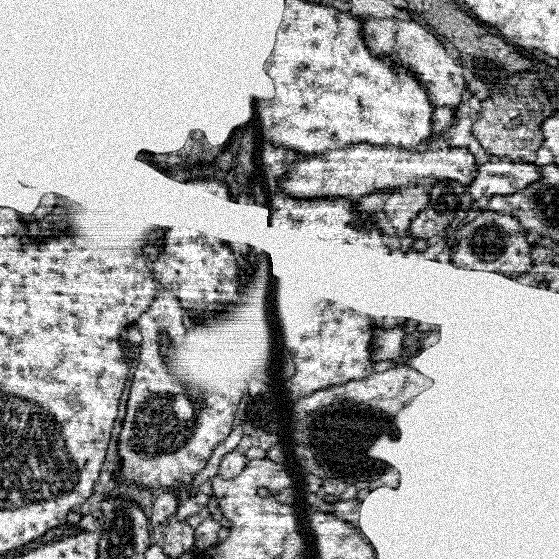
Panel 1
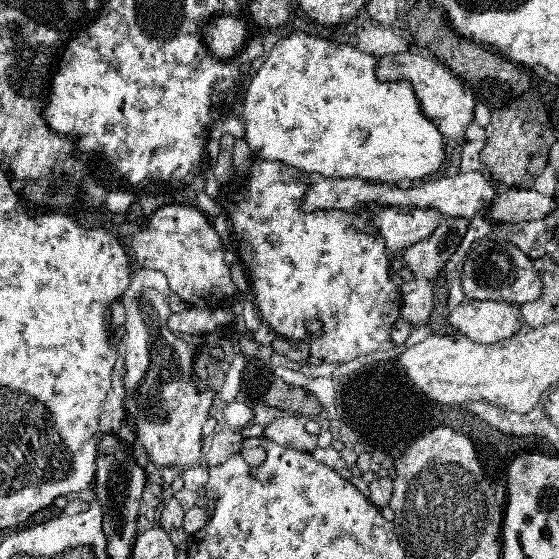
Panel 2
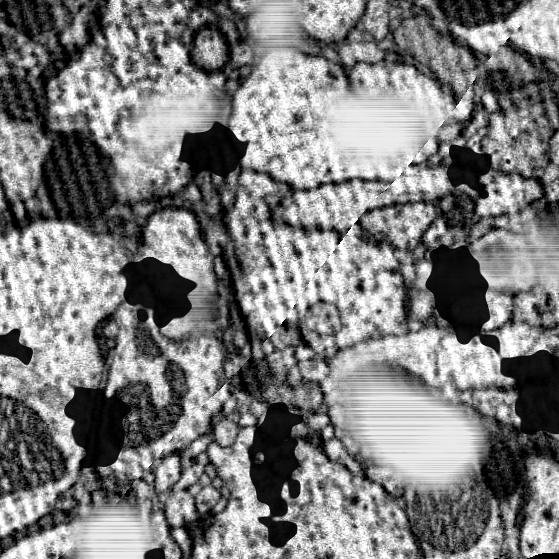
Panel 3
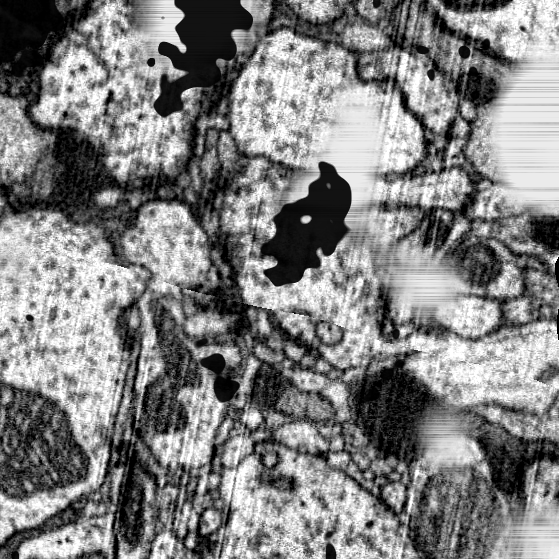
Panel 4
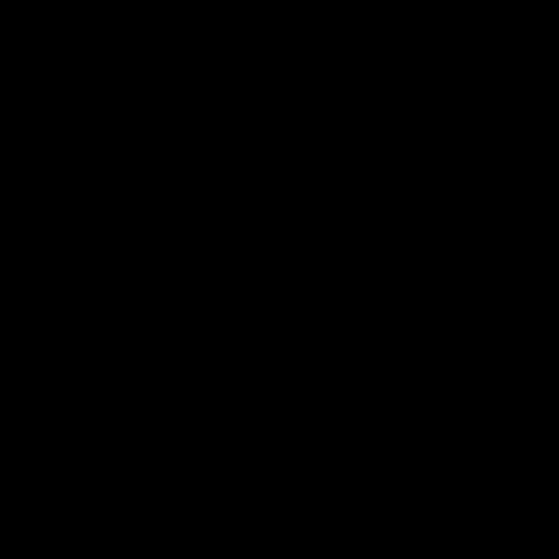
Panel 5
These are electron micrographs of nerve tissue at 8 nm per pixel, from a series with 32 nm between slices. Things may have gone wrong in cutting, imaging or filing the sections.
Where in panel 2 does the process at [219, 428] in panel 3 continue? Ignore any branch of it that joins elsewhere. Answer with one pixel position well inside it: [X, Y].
[225, 444]

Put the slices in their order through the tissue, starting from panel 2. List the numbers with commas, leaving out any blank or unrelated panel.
2, 4, 1, 3

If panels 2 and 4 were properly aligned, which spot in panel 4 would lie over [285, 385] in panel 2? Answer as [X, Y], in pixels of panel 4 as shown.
[299, 389]

